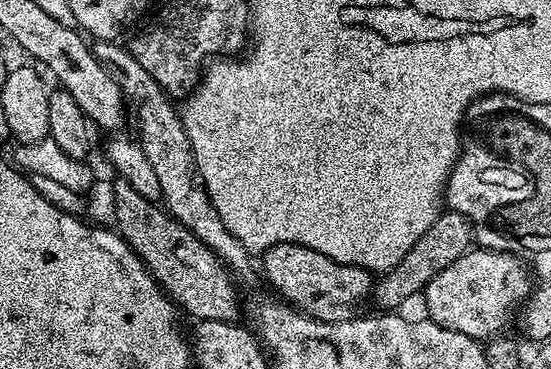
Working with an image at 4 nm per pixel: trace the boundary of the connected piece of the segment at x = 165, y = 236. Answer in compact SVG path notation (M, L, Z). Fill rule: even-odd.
M115 178L113 182L112 201L116 205L116 230L122 236L122 240L142 258L143 265L150 270L150 275L158 282L163 292L169 295L185 314L187 311L192 317L191 320L215 319L225 323L237 320L237 315L240 315L240 303L238 307L238 291L234 288L236 279L231 275L230 268L218 258L218 254L208 245L204 245L204 241L200 241L200 237L192 234L187 227L177 223L165 206L144 197L144 193L136 193L136 189L132 189L132 185L128 185L126 179Z

